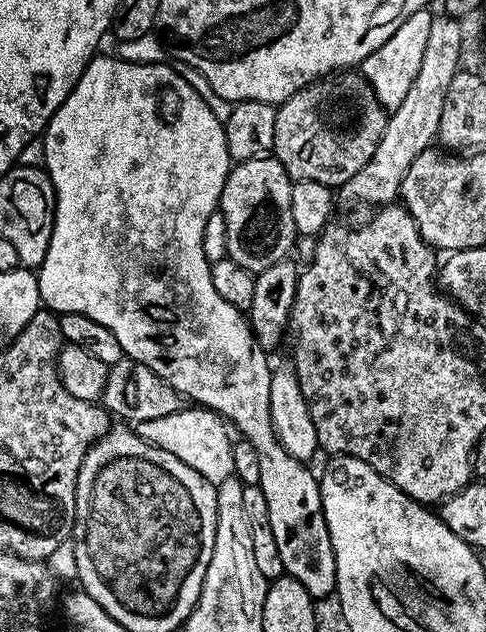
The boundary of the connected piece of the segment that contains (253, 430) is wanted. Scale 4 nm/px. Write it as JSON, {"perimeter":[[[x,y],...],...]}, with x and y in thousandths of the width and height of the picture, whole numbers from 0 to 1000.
{"perimeter":[[[193,87],[175,106],[175,114],[163,123],[163,130],[146,142],[146,149],[113,174],[93,201],[88,220],[93,223],[91,271],[101,274],[101,285],[109,291],[109,362],[105,364],[105,383],[97,389],[97,408],[88,408],[82,424],[74,426],[72,435],[86,483],[111,497],[152,494],[154,497],[179,497],[195,503],[245,540],[253,547],[257,563],[278,573],[294,573],[327,598],[344,603],[374,628],[393,631],[412,644],[428,646],[430,650],[447,653],[461,661],[481,679],[496,682],[494,688],[525,709],[533,722],[533,771],[541,775],[541,788],[549,788],[553,802],[553,824],[558,826],[558,845],[566,851],[566,864],[574,864],[574,883],[582,883],[586,910],[607,915],[623,934],[644,945],[646,951],[660,953],[667,943],[683,945],[693,927],[693,903],[689,902],[689,870],[681,864],[681,845],[673,839],[673,820],[665,813],[665,794],[660,793],[660,767],[654,755],[644,753],[636,742],[638,736],[623,728],[609,728],[570,698],[562,685],[558,668],[558,598],[562,589],[553,582],[553,570],[547,552],[529,544],[521,525],[512,519],[506,495],[492,492],[475,478],[459,478],[451,464],[442,460],[442,451],[434,448],[434,413],[418,402],[418,358],[426,358],[426,345],[449,334],[455,321],[455,302],[463,293],[463,283],[471,278],[475,255],[467,237],[467,218],[463,217],[463,198],[442,180],[434,180],[434,168],[401,149],[401,136],[385,130],[364,114],[362,106],[346,100],[329,101],[284,101],[272,95],[251,95],[239,87],[208,89]]]}

